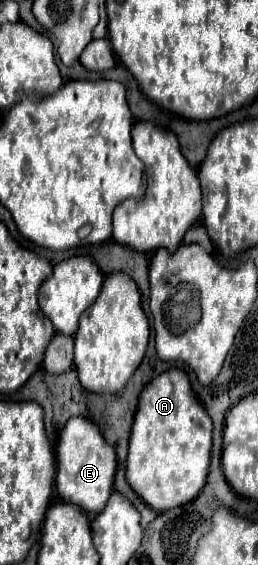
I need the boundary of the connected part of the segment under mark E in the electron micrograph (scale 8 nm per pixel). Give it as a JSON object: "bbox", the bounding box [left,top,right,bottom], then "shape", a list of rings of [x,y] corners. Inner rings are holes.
{"bbox":[55,418,115,514],"shape":[[[69,418],[67,424],[59,432],[57,442],[57,478],[55,488],[63,502],[79,506],[83,512],[99,514],[111,492],[113,492],[113,478],[115,478],[115,450],[105,442],[97,424],[87,418]]]}

